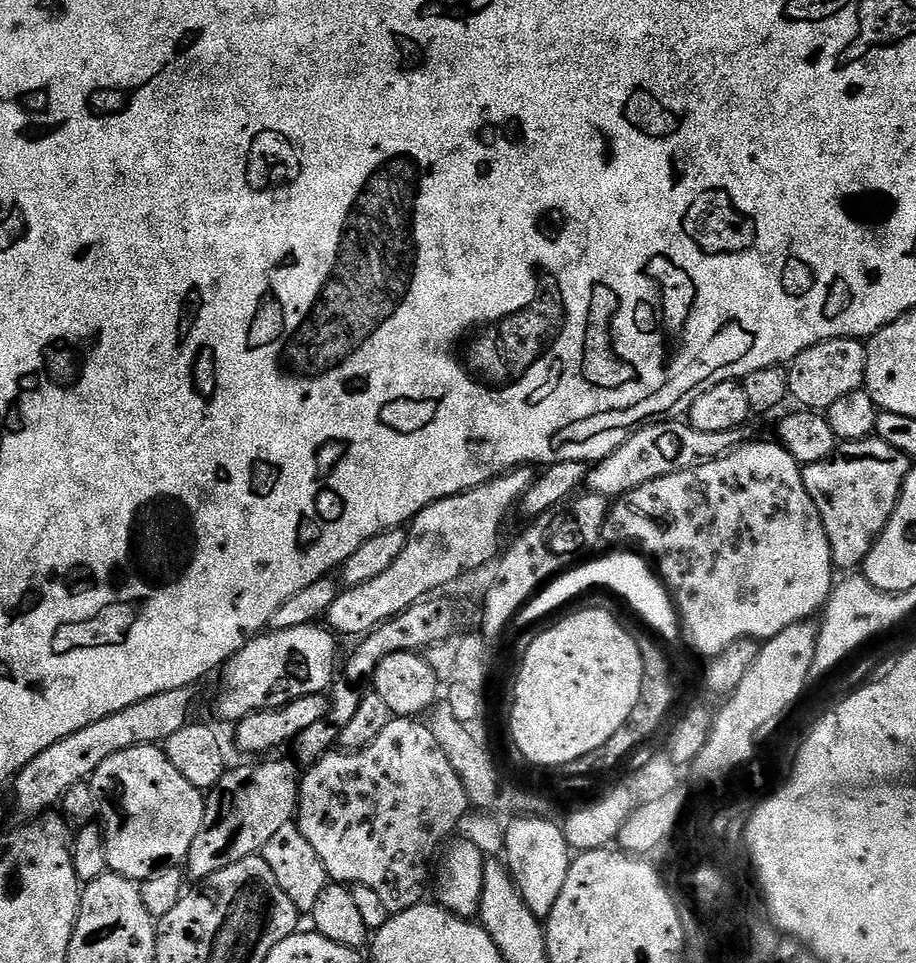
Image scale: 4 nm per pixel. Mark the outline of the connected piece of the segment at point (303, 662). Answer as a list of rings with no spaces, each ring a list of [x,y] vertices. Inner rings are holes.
[[[319,623],[306,626],[294,626],[294,630],[265,630],[242,646],[224,663],[220,676],[220,693],[216,696],[216,716],[220,720],[239,722],[255,712],[264,712],[267,708],[281,708],[291,700],[297,700],[310,694],[327,693],[338,675],[340,644],[336,633],[329,632]]]

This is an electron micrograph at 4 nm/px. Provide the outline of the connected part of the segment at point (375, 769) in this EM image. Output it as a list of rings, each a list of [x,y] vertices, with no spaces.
[[[393,718],[386,726],[386,730],[382,730],[382,734],[378,734],[378,738],[374,738],[374,742],[370,742],[370,746],[357,752],[330,751],[305,772],[308,773],[305,776],[303,773],[298,784],[298,823],[306,842],[310,842],[310,846],[314,846],[318,858],[322,858],[322,866],[326,866],[329,881],[345,886],[353,884],[370,886],[370,890],[374,890],[374,894],[378,894],[378,898],[382,898],[389,914],[405,912],[421,903],[425,899],[424,887],[427,884],[429,887],[430,873],[434,868],[432,855],[436,851],[438,851],[437,853],[441,851],[440,843],[448,835],[453,835],[457,831],[460,820],[470,812],[468,795],[464,789],[462,778],[458,778],[454,766],[450,766],[450,758],[446,758],[446,750],[442,750],[442,746],[438,746],[438,741],[434,739],[434,734],[430,734],[427,723],[416,718]]]

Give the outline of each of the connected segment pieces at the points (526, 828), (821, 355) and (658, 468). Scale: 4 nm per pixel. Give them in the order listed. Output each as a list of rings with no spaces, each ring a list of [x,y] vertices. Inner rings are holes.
[[[512,818],[509,821],[508,826],[506,824],[503,829],[504,849],[502,851],[503,859],[508,866],[508,873],[512,875],[512,880],[520,889],[526,906],[530,906],[530,910],[535,916],[546,918],[550,914],[550,910],[554,910],[554,902],[558,902],[558,894],[562,894],[562,886],[566,883],[566,874],[572,865],[574,853],[568,847],[563,827],[555,820]]]
[[[824,340],[802,350],[787,365],[788,395],[804,410],[826,410],[845,394],[864,388],[867,347],[858,340]]]
[[[683,419],[648,424],[645,428],[636,429],[626,442],[622,442],[622,446],[589,467],[587,491],[609,498],[622,497],[630,490],[638,490],[638,486],[646,486],[646,482],[654,478],[697,468],[700,464],[717,460],[719,456],[728,455],[733,448],[745,443],[744,434],[740,430],[718,430],[718,434],[709,434],[706,430],[693,428]]]

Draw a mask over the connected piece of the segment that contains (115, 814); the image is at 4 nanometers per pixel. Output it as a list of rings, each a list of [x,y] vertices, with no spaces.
[[[143,744],[122,750],[98,766],[90,783],[102,817],[106,862],[111,871],[143,882],[156,872],[187,861],[194,837],[202,830],[206,796],[174,770],[163,747]]]

